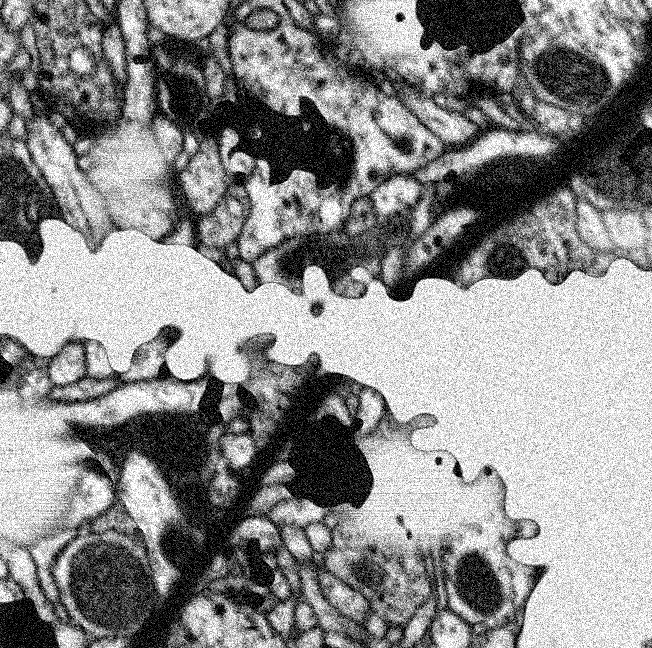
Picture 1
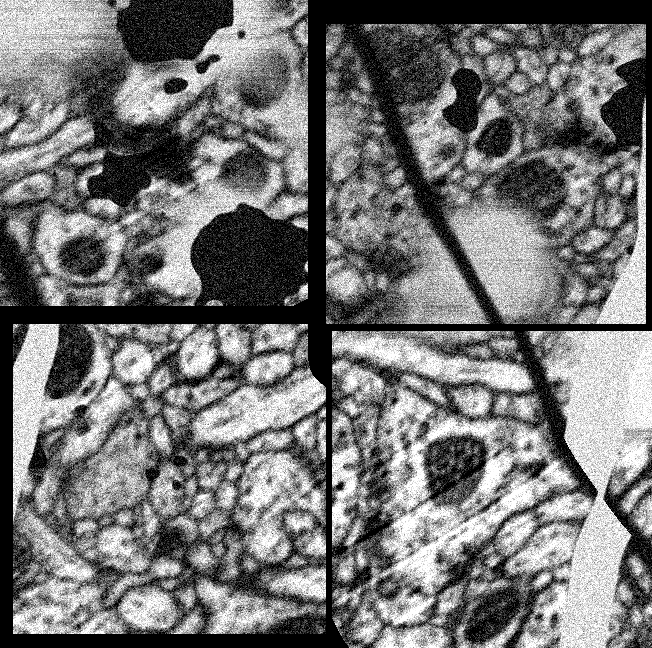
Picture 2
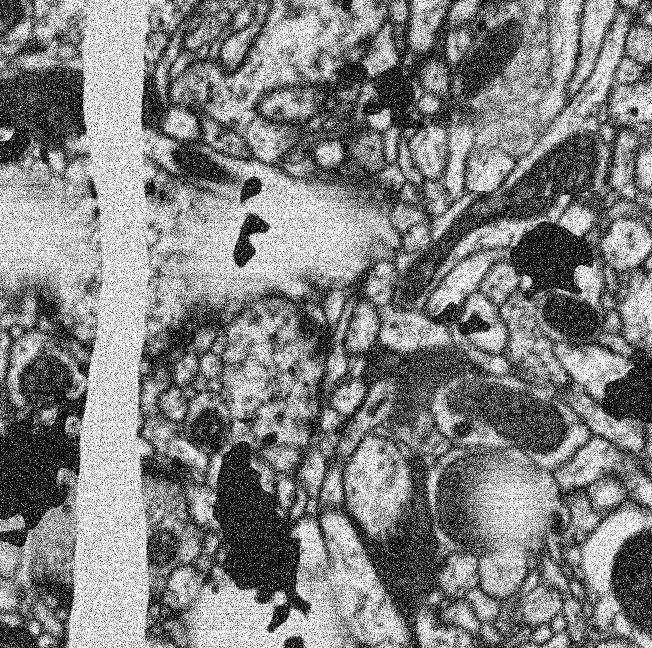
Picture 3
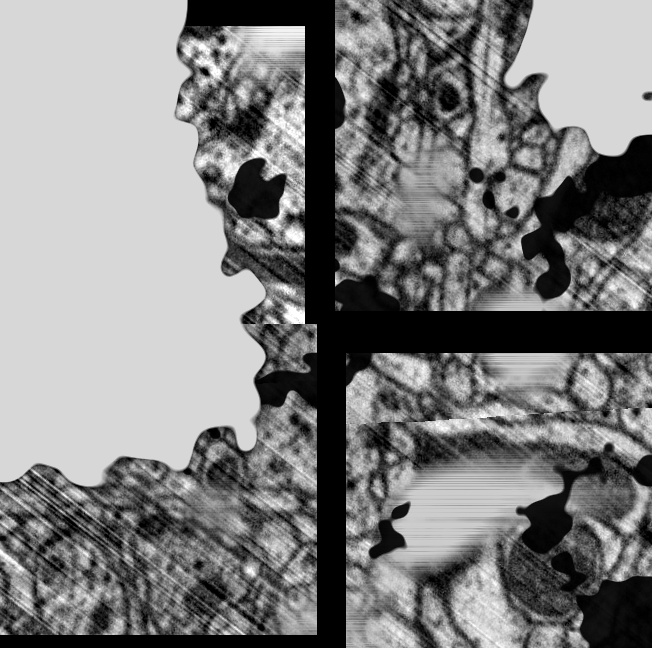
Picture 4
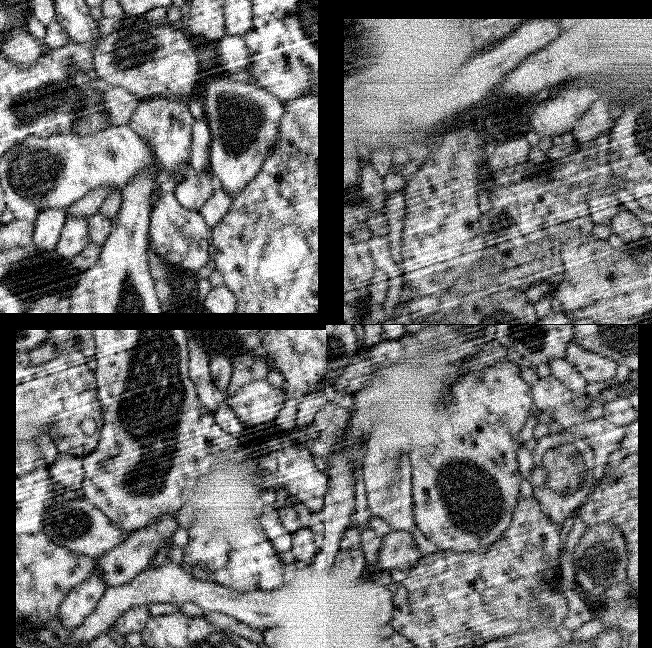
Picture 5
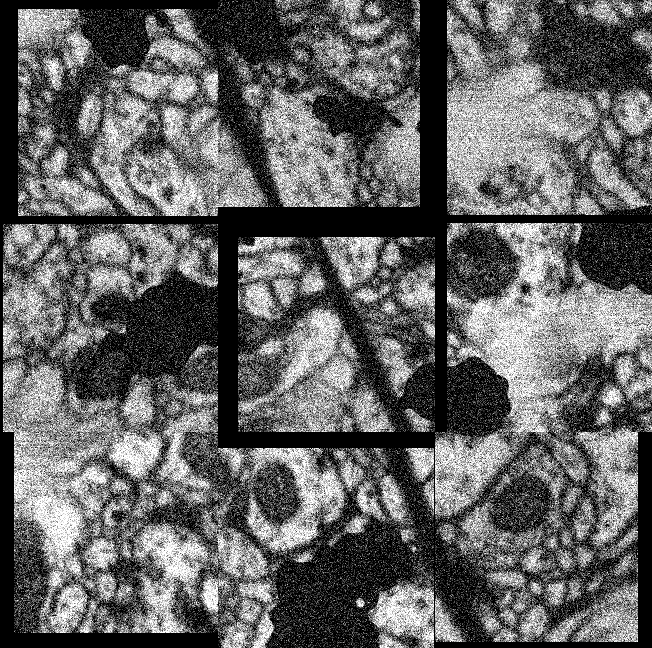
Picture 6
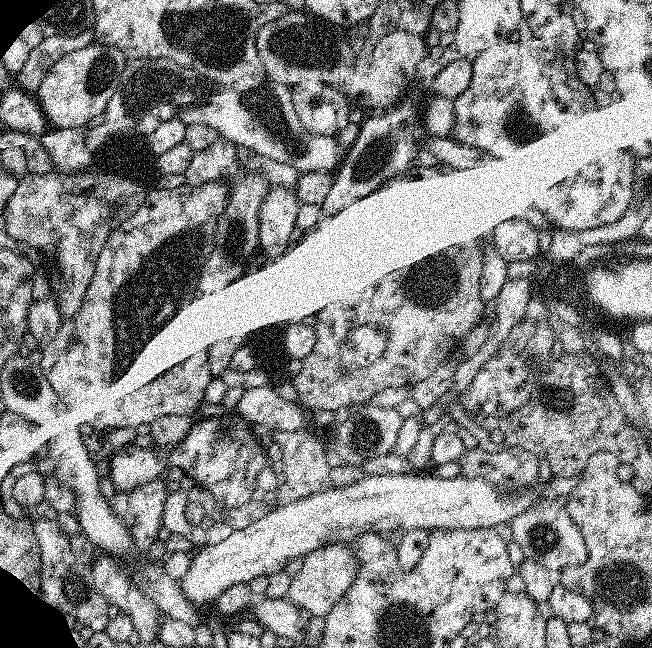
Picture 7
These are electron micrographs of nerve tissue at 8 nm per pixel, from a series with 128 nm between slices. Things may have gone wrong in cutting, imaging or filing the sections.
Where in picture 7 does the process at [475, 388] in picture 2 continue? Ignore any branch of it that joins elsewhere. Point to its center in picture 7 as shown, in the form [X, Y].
[517, 242]

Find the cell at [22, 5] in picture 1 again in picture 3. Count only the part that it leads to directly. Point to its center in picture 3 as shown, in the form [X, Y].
[599, 6]

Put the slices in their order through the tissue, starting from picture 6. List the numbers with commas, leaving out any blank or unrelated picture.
6, 3, 4, 1, 2, 5, 7

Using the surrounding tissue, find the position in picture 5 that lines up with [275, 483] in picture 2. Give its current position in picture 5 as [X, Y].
[264, 574]

